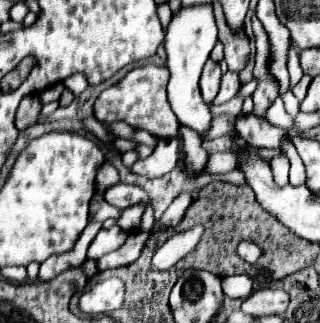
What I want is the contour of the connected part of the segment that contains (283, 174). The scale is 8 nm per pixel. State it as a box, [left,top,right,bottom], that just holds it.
[270,156,288,186]

